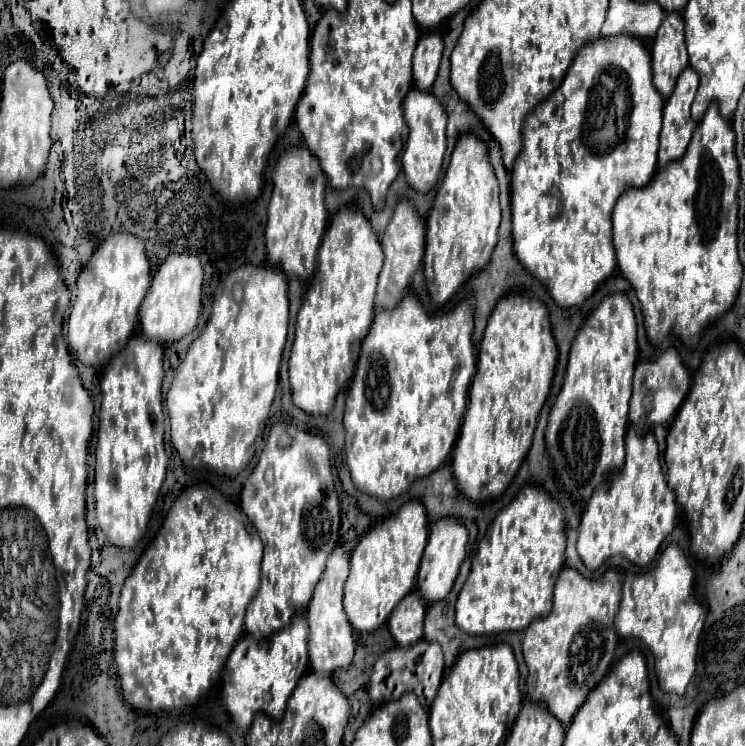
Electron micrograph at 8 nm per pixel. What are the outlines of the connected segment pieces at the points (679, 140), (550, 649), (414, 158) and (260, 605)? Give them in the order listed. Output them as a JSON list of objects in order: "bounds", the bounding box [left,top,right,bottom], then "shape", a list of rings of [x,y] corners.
[{"bounds":[659,67,699,167],"shape":[[[687,67],[665,103],[663,109],[663,129],[661,129],[661,145],[659,145],[659,167],[665,167],[669,161],[681,159],[695,129],[695,121],[691,119],[691,103],[695,91],[699,87],[699,75]]]},{"bounds":[523,569,621,725],"shape":[[[561,569],[555,583],[553,609],[547,617],[533,619],[525,629],[523,657],[529,667],[527,697],[531,701],[545,701],[549,711],[569,725],[577,709],[583,705],[587,693],[609,671],[615,647],[617,631],[613,629],[613,617],[621,599],[621,577],[615,569],[605,571],[599,579],[585,579],[575,569]]]},{"bounds":[401,85,447,193],"shape":[[[411,85],[409,93],[403,101],[403,113],[405,113],[405,123],[409,127],[405,151],[403,151],[403,157],[401,157],[403,173],[407,177],[407,183],[413,189],[425,193],[431,187],[435,187],[439,171],[441,171],[441,163],[443,163],[443,155],[445,155],[447,109],[443,107],[443,103],[439,103],[439,99],[431,91],[421,93],[421,89]]]},{"bounds":[241,423,339,639],"shape":[[[275,423],[257,461],[257,467],[243,485],[241,511],[255,525],[265,545],[261,563],[261,585],[245,613],[245,631],[255,639],[263,639],[289,625],[295,611],[305,611],[309,599],[313,597],[313,589],[325,569],[325,559],[339,541],[339,499],[333,485],[327,443],[315,433],[299,431],[297,427],[291,427],[287,423]]]}]

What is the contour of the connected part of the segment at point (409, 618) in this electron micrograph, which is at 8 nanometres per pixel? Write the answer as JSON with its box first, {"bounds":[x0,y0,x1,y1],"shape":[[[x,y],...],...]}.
{"bounds":[389,591,427,647],"shape":[[[411,591],[389,617],[389,631],[401,647],[409,647],[423,637],[423,619],[427,603],[417,593]]]}

